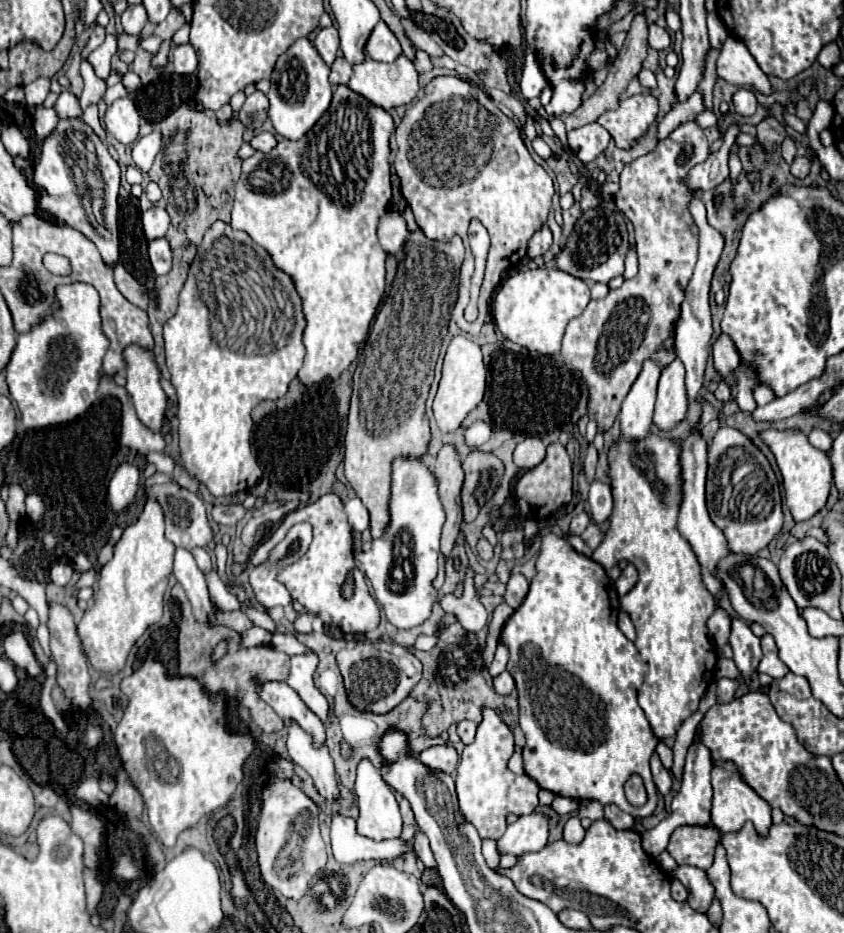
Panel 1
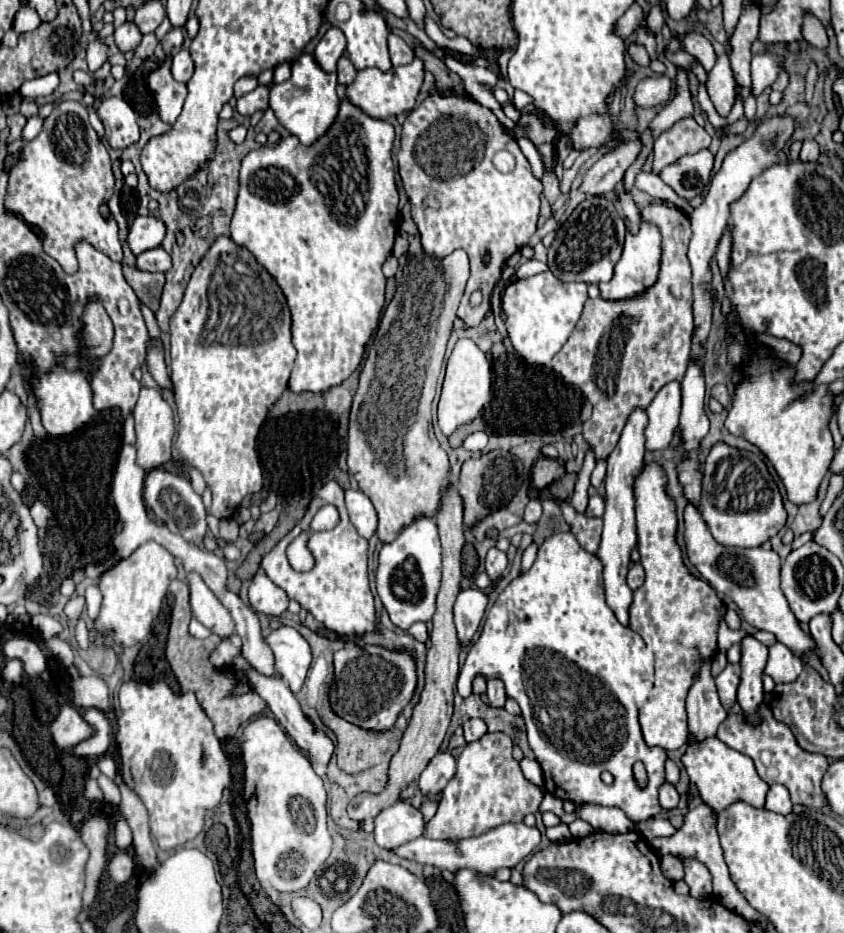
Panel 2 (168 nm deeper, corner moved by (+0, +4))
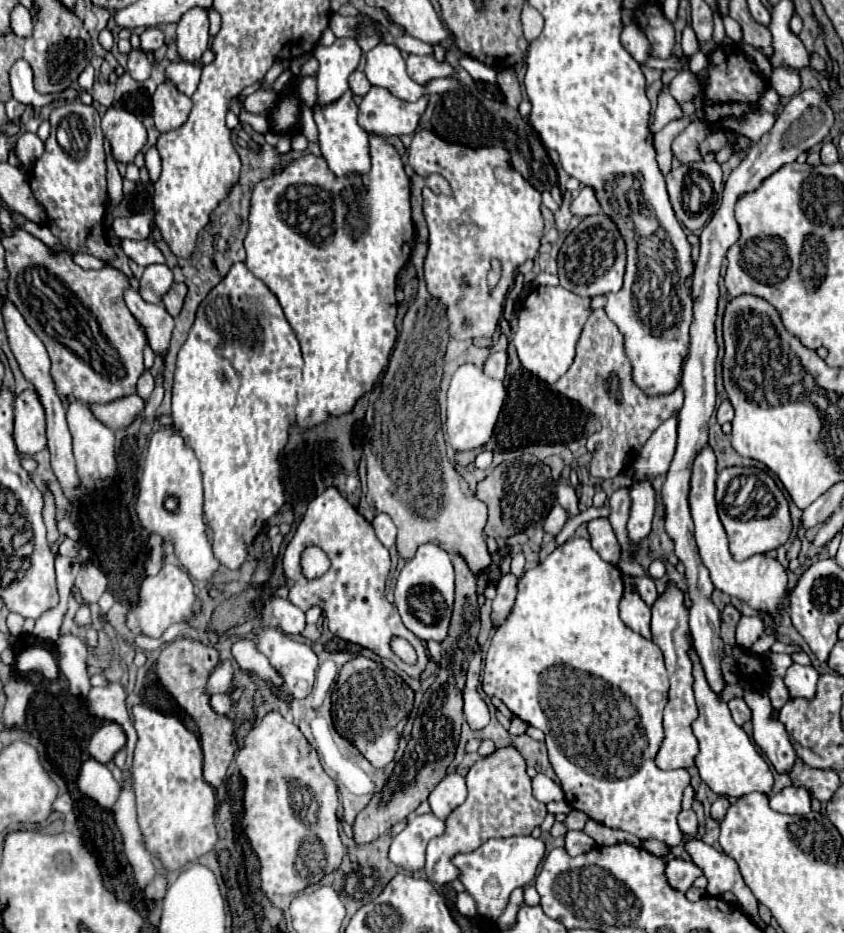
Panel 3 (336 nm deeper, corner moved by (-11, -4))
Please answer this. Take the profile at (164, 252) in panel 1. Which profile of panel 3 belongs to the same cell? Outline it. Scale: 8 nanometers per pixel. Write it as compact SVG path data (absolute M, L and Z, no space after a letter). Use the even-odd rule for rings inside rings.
M148 265L140 279L140 295L148 303L160 303L162 295L172 287L174 277L168 265Z

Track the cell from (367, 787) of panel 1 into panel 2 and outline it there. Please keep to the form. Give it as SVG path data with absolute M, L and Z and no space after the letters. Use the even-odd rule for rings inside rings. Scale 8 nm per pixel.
M395 803L383 809L375 819L375 843L381 849L395 849L421 837L425 831L425 819L419 809L405 803Z

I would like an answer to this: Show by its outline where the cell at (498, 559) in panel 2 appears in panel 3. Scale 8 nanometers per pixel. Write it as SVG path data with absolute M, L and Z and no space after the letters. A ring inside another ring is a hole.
M506 573L496 583L496 597L492 601L492 619L496 625L502 625L508 613L512 611L514 599L516 599L516 581L518 577L512 573Z

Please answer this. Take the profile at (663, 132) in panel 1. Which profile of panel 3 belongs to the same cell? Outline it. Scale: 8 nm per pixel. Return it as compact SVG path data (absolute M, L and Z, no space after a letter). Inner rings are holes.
M582 187L580 195L572 201L570 209L578 217L588 217L594 213L600 213L600 203L596 201L596 193L592 193L592 187Z

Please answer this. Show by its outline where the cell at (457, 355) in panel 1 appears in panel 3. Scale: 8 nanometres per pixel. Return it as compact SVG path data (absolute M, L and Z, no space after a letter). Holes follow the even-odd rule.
M464 363L456 369L450 389L448 389L448 419L446 419L446 431L448 431L448 441L456 451L470 451L482 447L498 421L498 415L502 411L506 397L506 389L502 381L496 381L488 377L482 367L474 363Z

